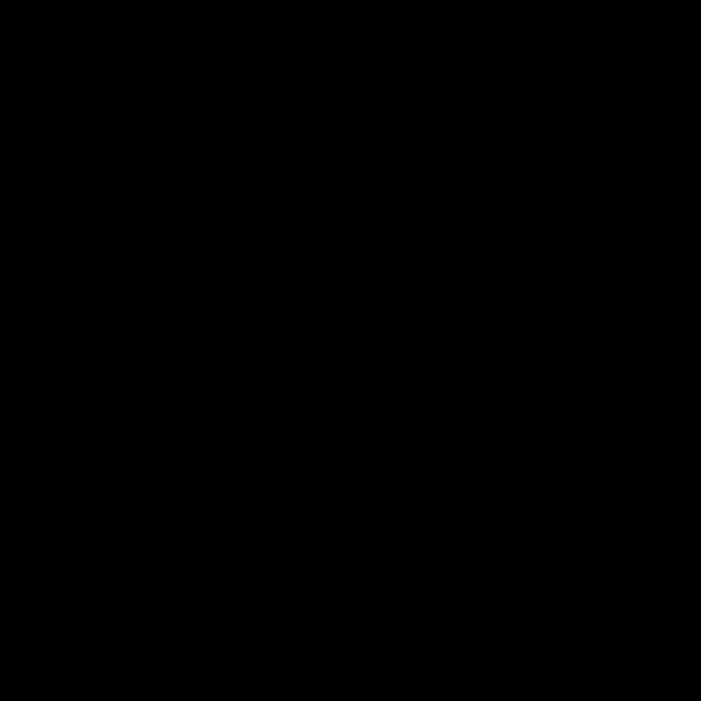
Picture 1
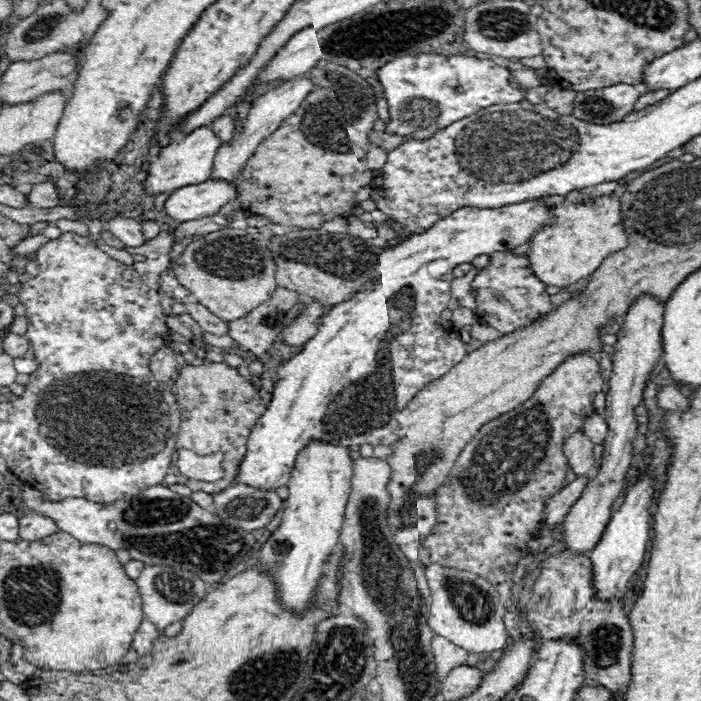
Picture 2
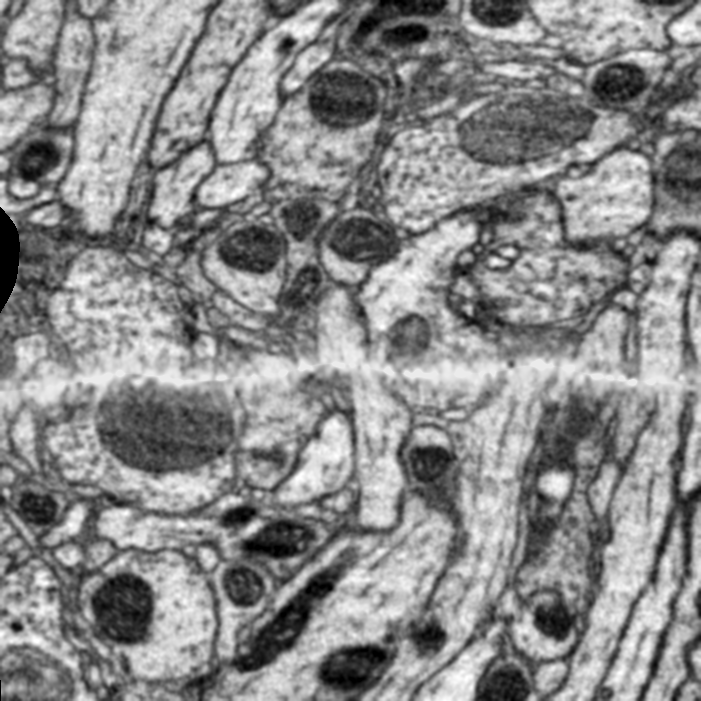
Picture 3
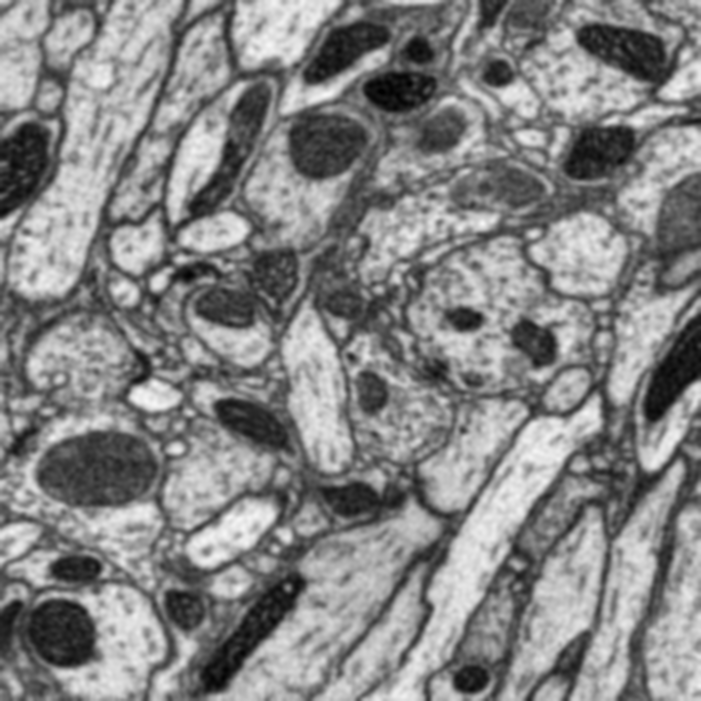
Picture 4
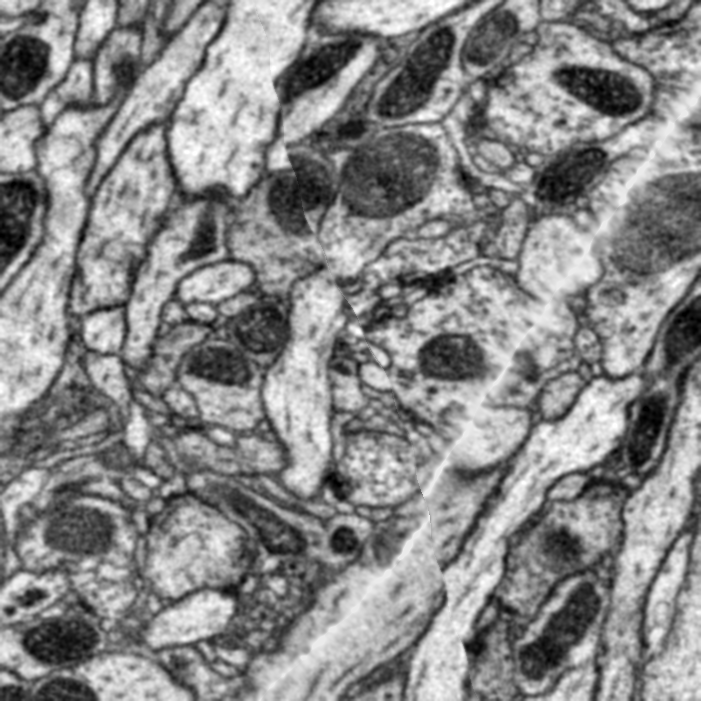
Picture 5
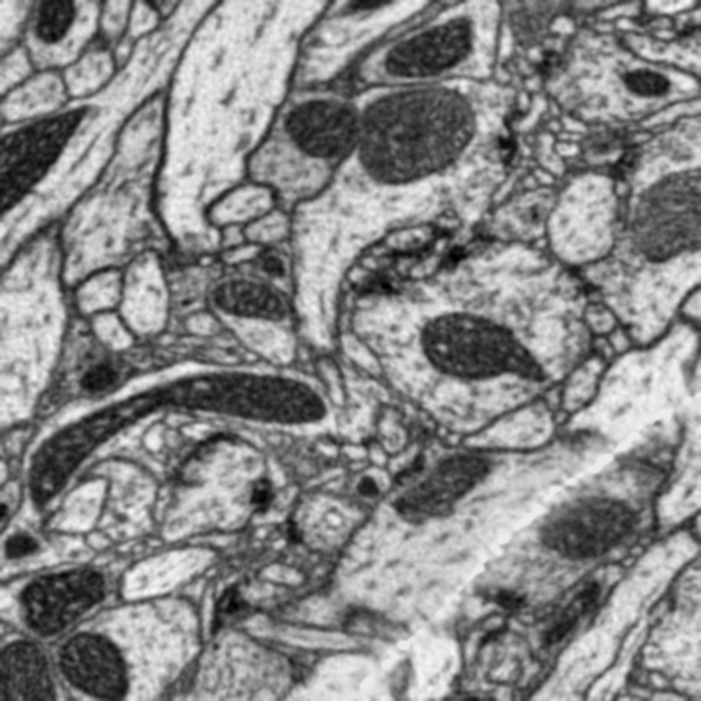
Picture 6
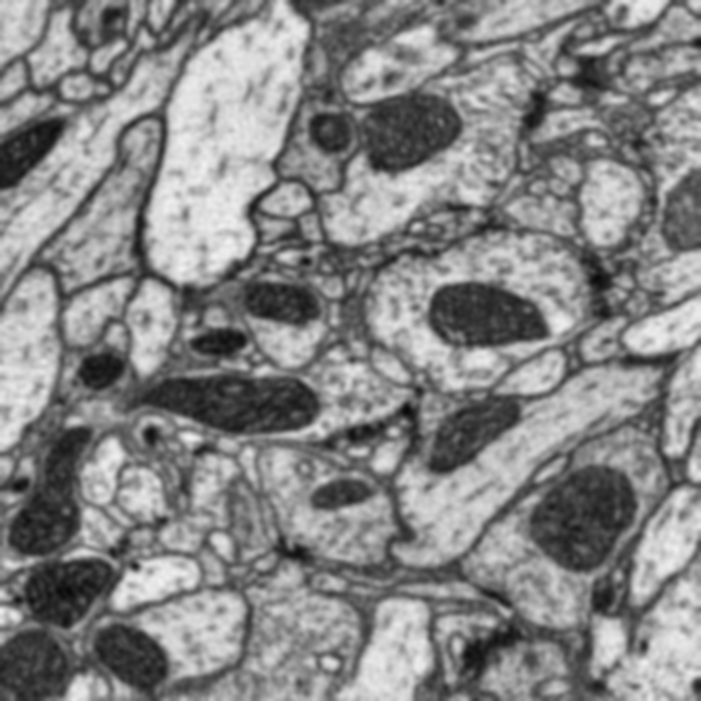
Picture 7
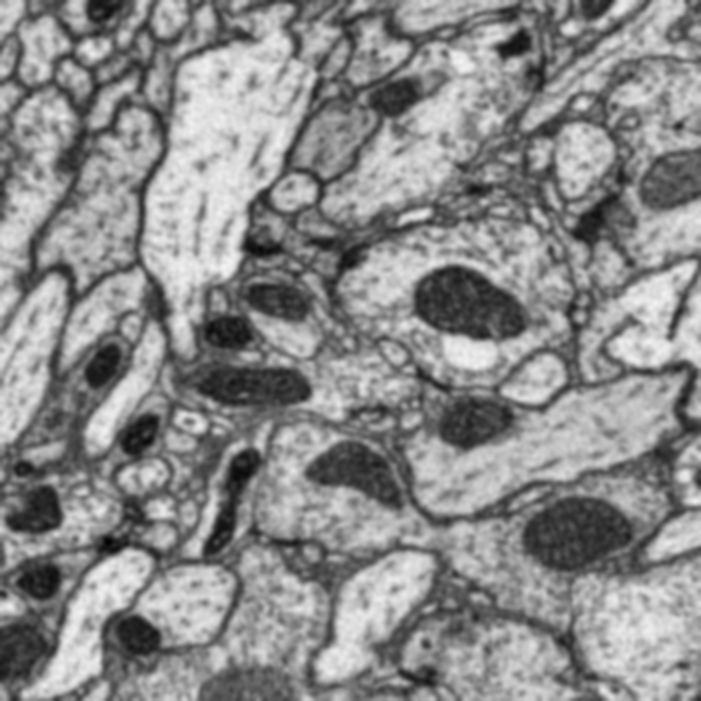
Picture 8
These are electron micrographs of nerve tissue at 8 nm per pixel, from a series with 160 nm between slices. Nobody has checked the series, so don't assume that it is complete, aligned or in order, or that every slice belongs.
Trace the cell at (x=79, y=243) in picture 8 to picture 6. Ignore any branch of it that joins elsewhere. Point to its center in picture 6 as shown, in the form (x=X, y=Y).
(x=113, y=221)

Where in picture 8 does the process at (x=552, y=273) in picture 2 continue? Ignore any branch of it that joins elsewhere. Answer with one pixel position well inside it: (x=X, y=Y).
(x=584, y=152)

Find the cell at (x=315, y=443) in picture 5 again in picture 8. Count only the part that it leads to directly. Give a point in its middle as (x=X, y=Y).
(x=432, y=114)

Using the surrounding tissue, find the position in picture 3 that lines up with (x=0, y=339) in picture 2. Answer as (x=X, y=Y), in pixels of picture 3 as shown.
(x=32, y=355)

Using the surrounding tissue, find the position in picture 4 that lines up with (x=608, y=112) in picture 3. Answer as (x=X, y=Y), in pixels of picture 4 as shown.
(x=575, y=182)

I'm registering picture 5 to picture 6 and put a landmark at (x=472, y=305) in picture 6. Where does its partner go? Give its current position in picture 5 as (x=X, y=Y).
(x=461, y=321)

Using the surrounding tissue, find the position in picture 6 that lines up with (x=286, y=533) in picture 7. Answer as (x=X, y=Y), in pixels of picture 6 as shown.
(x=285, y=526)

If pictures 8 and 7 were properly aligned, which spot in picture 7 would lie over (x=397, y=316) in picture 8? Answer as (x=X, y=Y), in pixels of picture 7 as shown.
(x=405, y=331)

